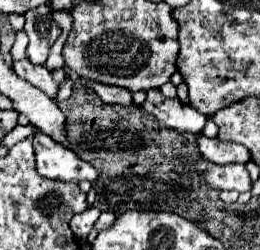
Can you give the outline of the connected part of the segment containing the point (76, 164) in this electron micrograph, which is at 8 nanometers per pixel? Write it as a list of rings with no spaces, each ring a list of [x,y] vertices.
[[[38,133],[32,139],[32,145],[36,151],[38,173],[46,179],[78,185],[82,181],[94,181],[98,177],[98,171],[90,163],[78,159],[74,151],[54,143],[54,139],[44,133]]]

